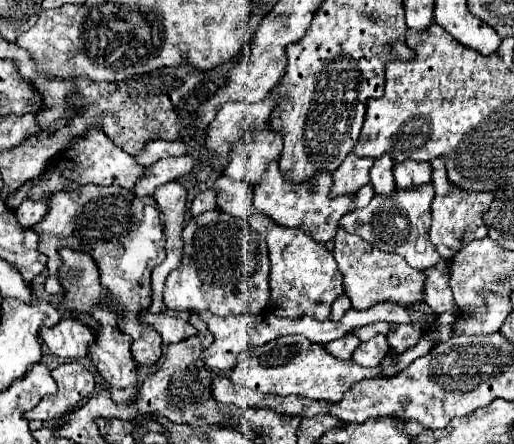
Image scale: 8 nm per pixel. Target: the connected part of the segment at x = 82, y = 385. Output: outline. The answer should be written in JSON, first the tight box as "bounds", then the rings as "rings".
{"bounds":[25,361,95,421],"rings":[[[75,361],[59,365],[51,373],[59,387],[57,393],[43,397],[37,407],[27,411],[25,415],[27,419],[39,419],[39,421],[59,419],[69,411],[73,411],[95,387],[93,375]]]}

